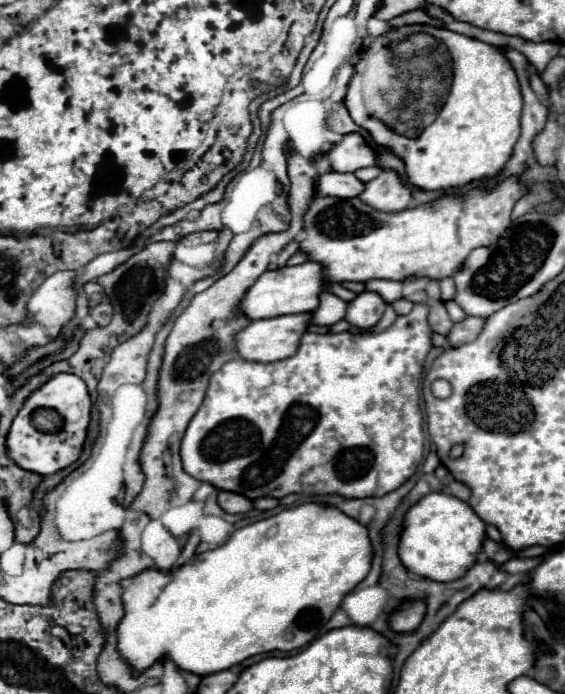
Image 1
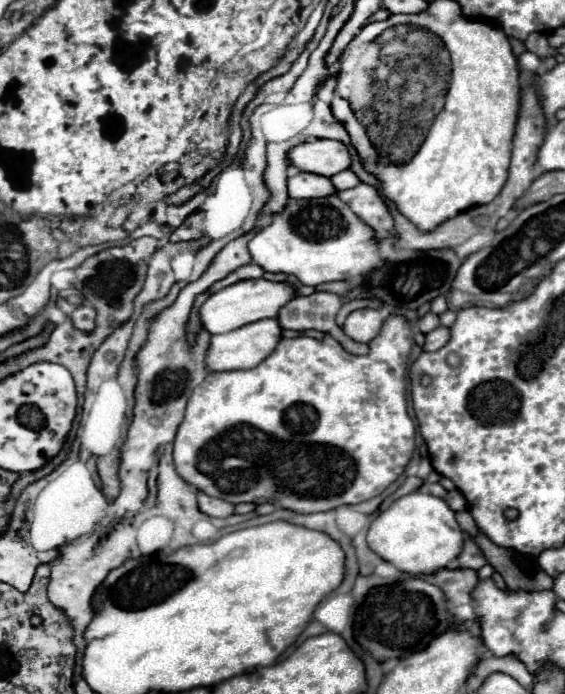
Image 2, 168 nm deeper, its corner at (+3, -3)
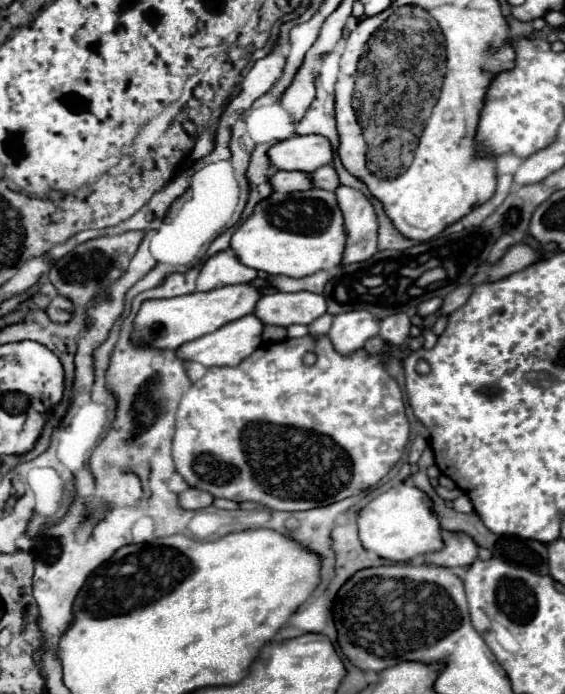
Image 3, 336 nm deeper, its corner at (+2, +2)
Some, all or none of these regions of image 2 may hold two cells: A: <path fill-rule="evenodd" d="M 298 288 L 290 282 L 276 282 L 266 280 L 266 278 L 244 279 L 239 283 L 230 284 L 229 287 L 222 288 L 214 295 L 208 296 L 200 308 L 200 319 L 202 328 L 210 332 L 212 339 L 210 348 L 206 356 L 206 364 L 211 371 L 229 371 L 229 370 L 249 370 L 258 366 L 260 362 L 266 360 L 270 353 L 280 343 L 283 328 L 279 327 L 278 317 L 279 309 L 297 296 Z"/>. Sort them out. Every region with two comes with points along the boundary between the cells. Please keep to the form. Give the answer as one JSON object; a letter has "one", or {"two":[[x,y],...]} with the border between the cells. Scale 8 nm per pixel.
{"A":{"two":[[275,318],[258,319],[229,331],[212,335]]}}

